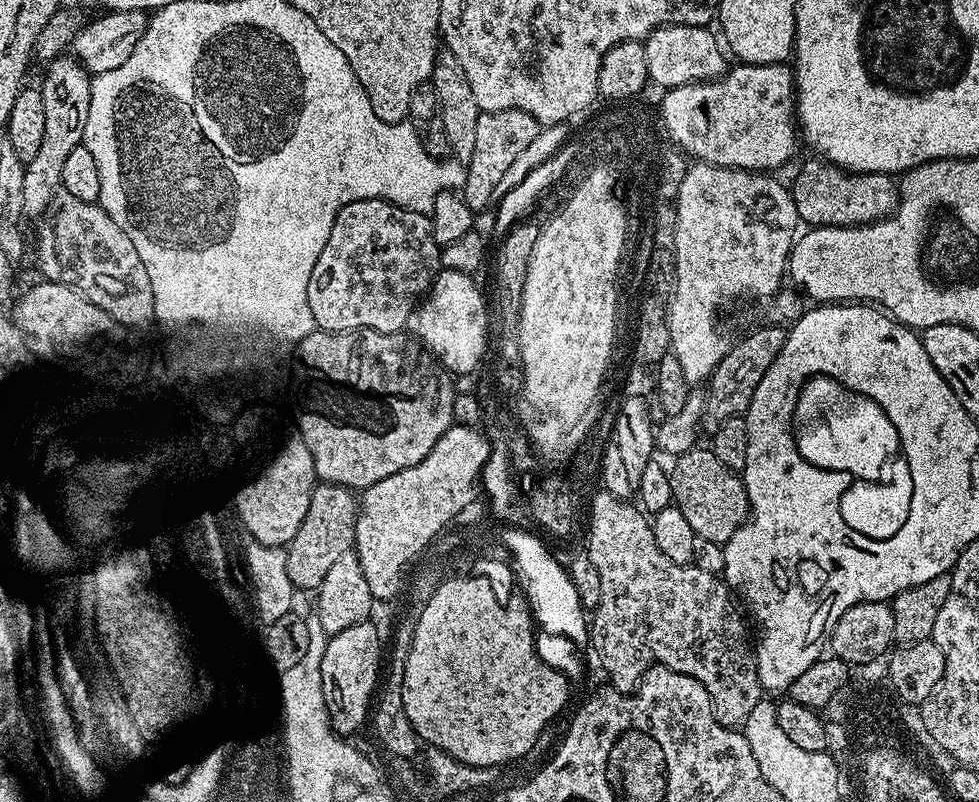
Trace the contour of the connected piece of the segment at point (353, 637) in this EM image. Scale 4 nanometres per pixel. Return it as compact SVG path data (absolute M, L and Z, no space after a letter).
M372 622L355 624L346 630L335 633L331 637L332 641L327 641L324 647L324 658L322 660L322 684L323 694L326 698L326 710L332 723L332 729L341 734L349 734L355 728L360 728L364 724L364 719L369 719L370 709L374 704L374 697L377 695L376 679L382 676L382 652L380 656L380 632L372 625Z

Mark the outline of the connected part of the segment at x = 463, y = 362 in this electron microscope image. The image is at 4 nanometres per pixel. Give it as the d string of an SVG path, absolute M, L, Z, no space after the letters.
M441 270L436 274L436 281L428 289L427 296L420 301L415 312L408 320L411 335L419 340L441 366L453 374L475 373L479 365L483 365L486 346L486 308L488 304L473 277L458 270Z

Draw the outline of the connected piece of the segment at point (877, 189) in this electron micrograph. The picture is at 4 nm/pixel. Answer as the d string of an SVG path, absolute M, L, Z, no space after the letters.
M811 158L796 172L790 183L792 201L801 221L812 228L856 228L859 224L872 224L876 220L889 219L900 203L897 181L887 172L848 172L823 158Z

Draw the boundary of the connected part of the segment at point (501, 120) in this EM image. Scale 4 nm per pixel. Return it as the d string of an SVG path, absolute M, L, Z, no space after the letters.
M498 110L481 112L478 118L474 141L474 154L466 161L468 173L462 189L464 201L470 206L473 214L480 214L487 204L493 203L494 186L498 186L502 174L522 155L522 150L534 142L542 125L530 114L522 110Z

